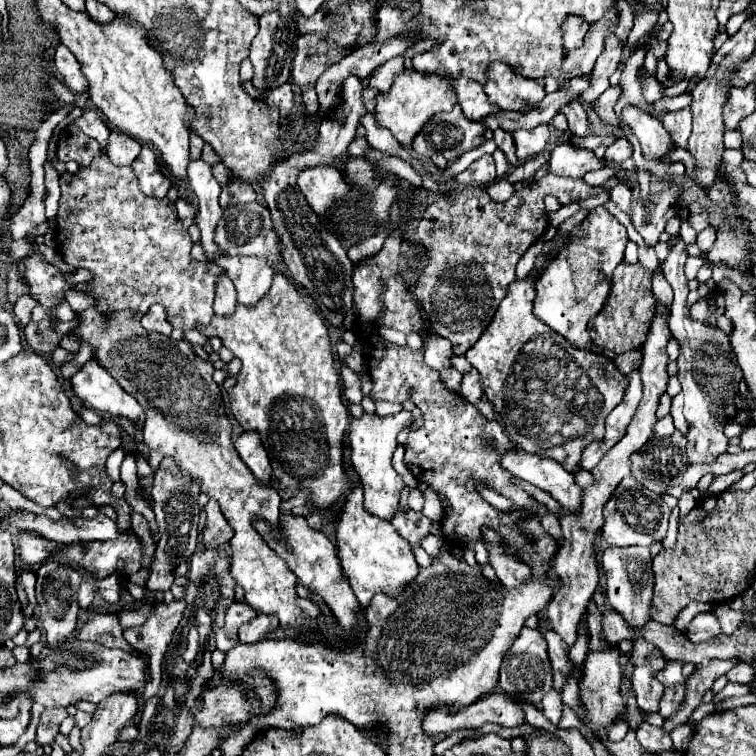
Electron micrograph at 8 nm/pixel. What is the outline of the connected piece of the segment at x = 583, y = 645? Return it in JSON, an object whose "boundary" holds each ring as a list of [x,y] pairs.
{"boundary":[[[587,614],[581,618],[579,638],[577,638],[577,642],[575,642],[573,647],[569,650],[569,659],[574,666],[579,666],[579,668],[581,667],[581,664],[583,664],[585,654],[587,654],[587,648],[589,648],[589,644],[587,644],[587,632],[585,632],[585,618],[587,618]]]}

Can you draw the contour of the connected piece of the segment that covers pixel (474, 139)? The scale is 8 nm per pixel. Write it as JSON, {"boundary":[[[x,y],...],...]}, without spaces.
{"boundary":[[[457,104],[453,112],[435,114],[413,142],[413,150],[421,156],[441,152],[447,160],[457,160],[463,152],[473,150],[485,142],[487,126],[483,122],[471,122],[463,116]]]}

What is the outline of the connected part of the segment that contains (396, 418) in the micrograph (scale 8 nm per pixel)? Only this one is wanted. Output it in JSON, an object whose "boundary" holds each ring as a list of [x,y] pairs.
{"boundary":[[[401,410],[399,414],[391,414],[385,418],[379,416],[371,416],[371,414],[363,414],[361,420],[351,418],[351,428],[349,428],[349,444],[351,444],[351,462],[355,466],[355,470],[361,476],[361,484],[365,490],[365,510],[381,520],[391,522],[391,518],[395,518],[397,510],[399,510],[399,498],[401,498],[401,490],[405,488],[405,482],[401,480],[401,476],[393,470],[391,466],[391,458],[393,452],[397,450],[397,434],[409,426],[413,422],[413,414]]]}

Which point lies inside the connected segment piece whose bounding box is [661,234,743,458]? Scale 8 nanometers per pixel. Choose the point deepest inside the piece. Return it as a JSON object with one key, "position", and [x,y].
{"position":[710,377]}

